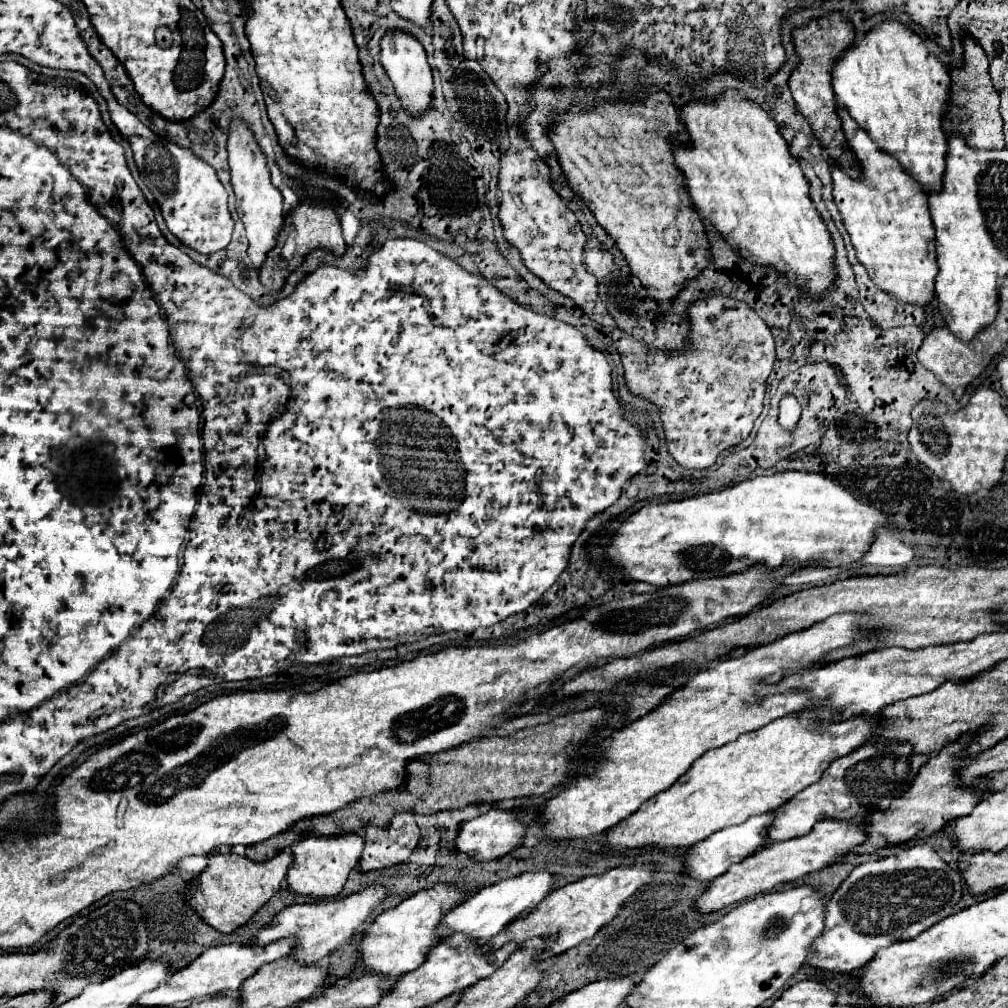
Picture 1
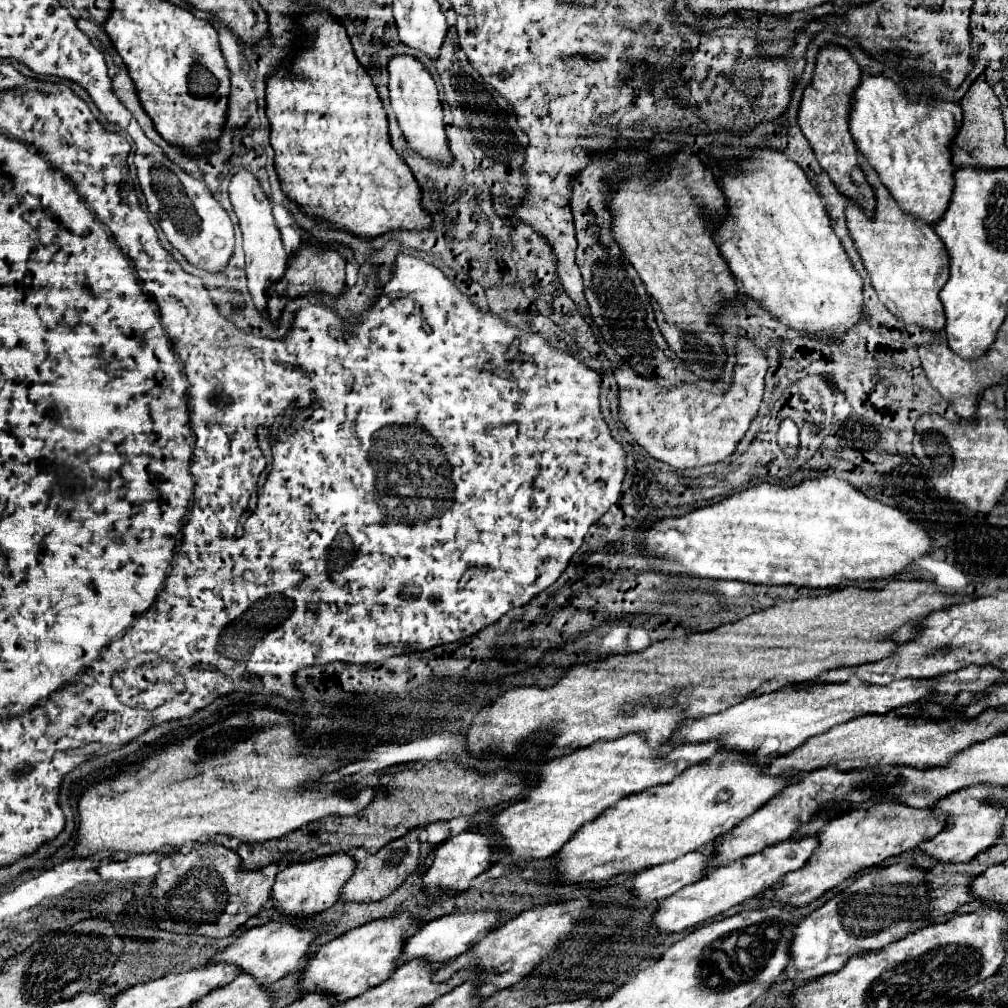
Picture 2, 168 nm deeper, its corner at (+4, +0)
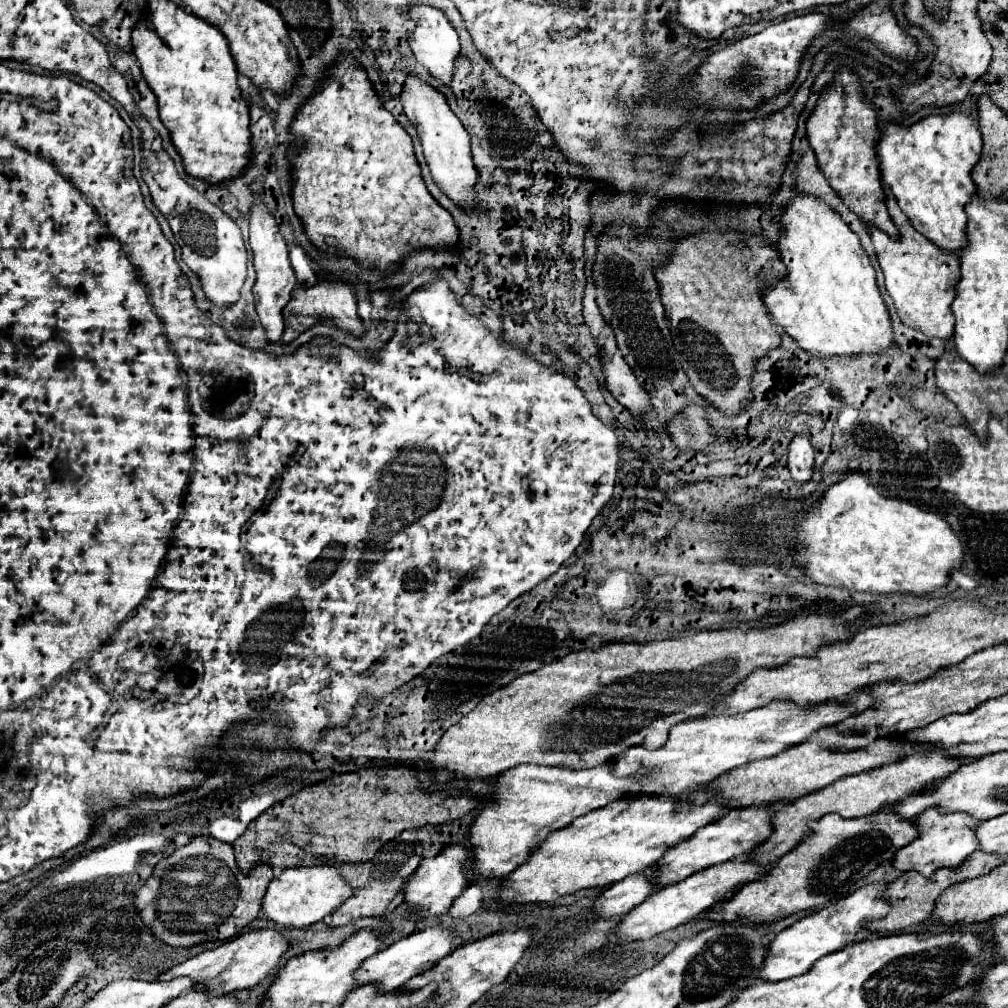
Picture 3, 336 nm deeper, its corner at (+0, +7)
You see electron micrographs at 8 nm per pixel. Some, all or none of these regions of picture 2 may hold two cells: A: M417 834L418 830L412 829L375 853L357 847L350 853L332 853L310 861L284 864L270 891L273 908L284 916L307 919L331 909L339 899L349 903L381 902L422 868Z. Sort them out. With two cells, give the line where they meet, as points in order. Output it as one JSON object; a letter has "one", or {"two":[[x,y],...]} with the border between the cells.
{"A":{"two":[[349,853],[355,865],[352,873],[341,888],[341,898]]}}

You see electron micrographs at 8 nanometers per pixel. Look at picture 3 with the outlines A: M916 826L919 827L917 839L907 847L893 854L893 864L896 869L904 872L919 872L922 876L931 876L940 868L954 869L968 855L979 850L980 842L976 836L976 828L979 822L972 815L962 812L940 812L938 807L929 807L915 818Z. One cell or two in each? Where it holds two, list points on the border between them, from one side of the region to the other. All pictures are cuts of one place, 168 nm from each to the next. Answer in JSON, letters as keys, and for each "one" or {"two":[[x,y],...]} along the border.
{"A":"one"}

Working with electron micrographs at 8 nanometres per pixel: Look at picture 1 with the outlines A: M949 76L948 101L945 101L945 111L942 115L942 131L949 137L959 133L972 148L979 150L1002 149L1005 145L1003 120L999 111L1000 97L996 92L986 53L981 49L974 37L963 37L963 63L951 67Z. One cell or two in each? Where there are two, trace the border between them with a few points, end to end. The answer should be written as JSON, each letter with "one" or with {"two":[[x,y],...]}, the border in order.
{"A":"one"}

